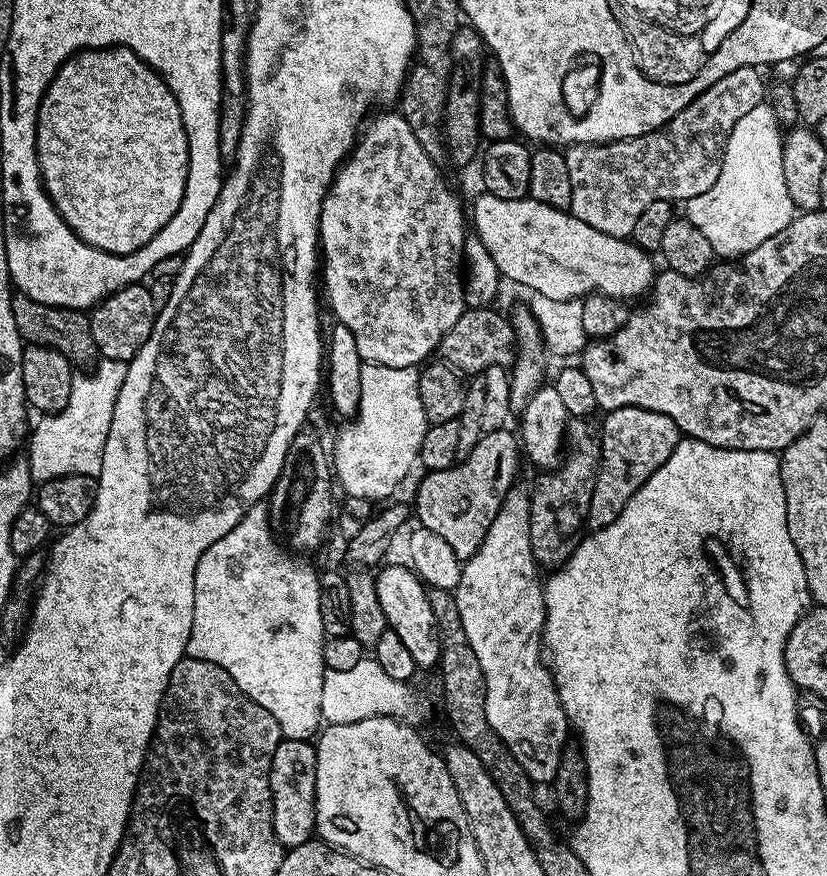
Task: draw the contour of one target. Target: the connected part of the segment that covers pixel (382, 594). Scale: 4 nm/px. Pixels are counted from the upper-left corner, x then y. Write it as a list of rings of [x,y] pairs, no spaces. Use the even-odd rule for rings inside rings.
[[[392,564],[389,568],[383,568],[375,573],[375,578],[378,604],[385,614],[387,627],[398,634],[398,638],[402,638],[402,643],[410,649],[417,669],[435,669],[440,663],[440,631],[434,610],[430,610],[428,588],[411,567]]]

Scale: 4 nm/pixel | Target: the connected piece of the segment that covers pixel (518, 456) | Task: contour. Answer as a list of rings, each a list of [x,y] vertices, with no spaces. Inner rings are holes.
[[[485,432],[468,456],[451,468],[428,472],[417,486],[414,516],[420,519],[419,527],[442,538],[461,562],[468,560],[482,546],[490,522],[494,522],[502,502],[517,483],[520,460],[522,464],[522,449],[513,433]]]

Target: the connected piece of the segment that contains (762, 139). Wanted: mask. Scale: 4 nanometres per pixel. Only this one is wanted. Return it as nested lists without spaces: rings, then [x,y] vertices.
[[[765,102],[754,106],[750,114],[738,118],[734,130],[724,147],[724,161],[718,174],[718,182],[706,190],[706,194],[698,194],[686,201],[686,218],[706,234],[713,253],[720,258],[739,258],[750,250],[762,246],[766,238],[774,238],[778,230],[786,230],[786,226],[794,215],[790,190],[786,190],[786,178],[782,178],[782,125],[777,120],[771,103]]]

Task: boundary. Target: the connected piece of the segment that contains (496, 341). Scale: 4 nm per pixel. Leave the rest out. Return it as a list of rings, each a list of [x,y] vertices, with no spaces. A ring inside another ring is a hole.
[[[495,307],[468,308],[454,326],[442,338],[438,349],[438,356],[443,363],[449,364],[461,374],[483,374],[490,366],[502,366],[511,369],[516,362],[516,331],[512,328],[512,321],[507,315],[495,312]]]

